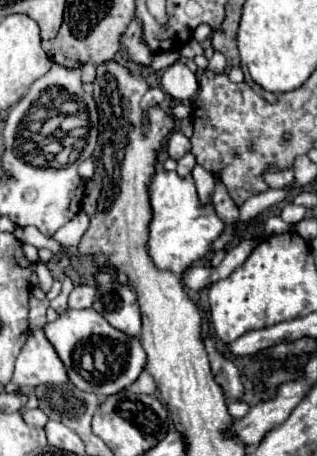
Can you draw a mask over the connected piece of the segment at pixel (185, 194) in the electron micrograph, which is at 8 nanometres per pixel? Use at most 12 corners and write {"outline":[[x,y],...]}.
{"outline":[[193,177],[149,183],[147,253],[181,275],[223,231]]}

